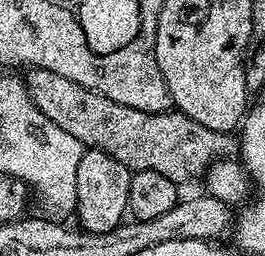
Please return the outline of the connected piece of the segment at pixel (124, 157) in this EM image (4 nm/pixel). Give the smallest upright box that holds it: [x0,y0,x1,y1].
[26,67,237,183]

